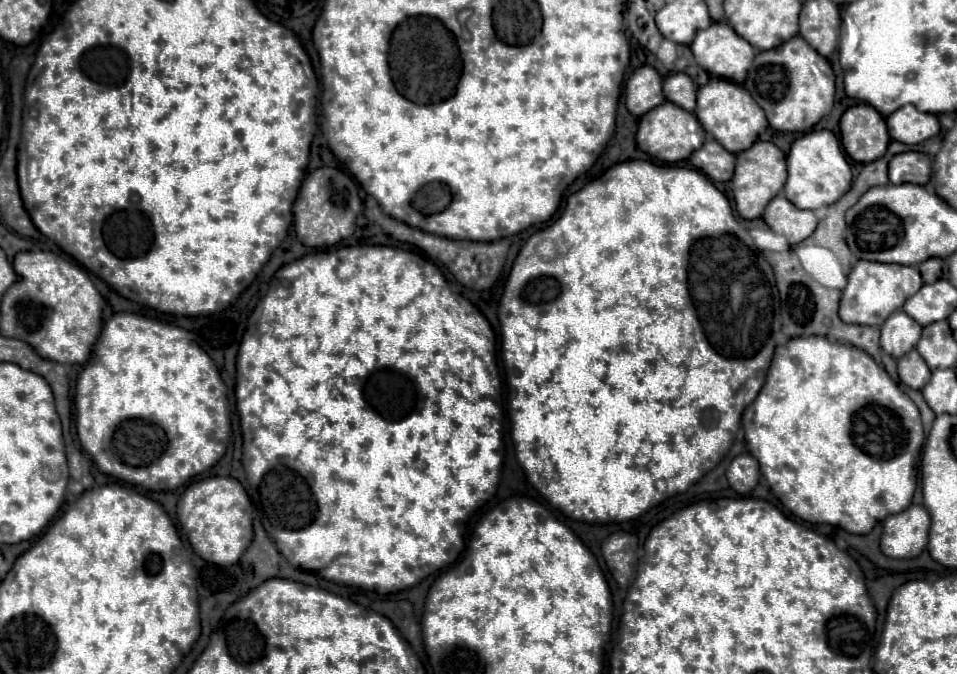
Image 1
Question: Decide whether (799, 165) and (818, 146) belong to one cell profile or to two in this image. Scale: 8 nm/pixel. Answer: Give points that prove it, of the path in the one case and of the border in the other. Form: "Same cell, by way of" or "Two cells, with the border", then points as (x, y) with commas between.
Same cell, by way of (806, 155)

